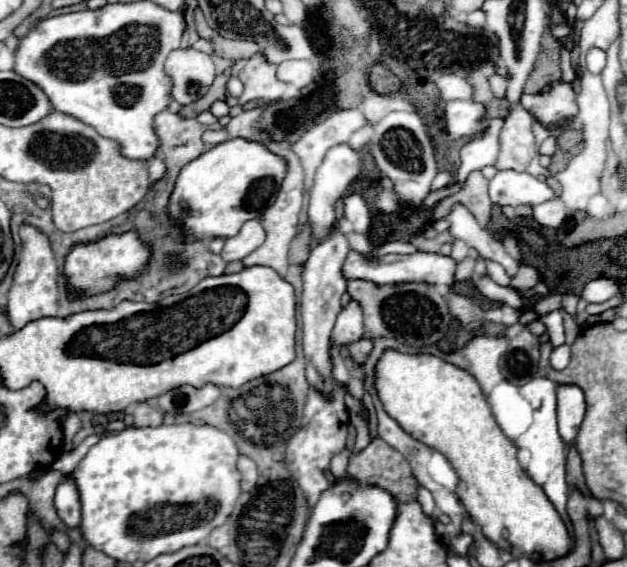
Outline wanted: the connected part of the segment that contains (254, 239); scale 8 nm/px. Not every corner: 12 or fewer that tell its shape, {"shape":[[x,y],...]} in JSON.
{"shape":[[248,220],[226,238],[220,254],[226,262],[242,260],[266,240],[260,220]]}

